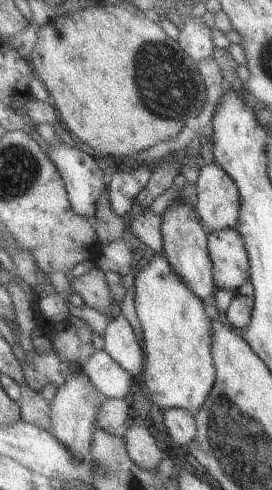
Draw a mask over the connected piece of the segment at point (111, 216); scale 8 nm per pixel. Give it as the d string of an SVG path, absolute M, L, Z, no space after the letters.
M106 189L99 195L95 206L95 222L93 224L98 246L106 246L112 241L120 241L125 231L122 218L117 217L107 204Z

